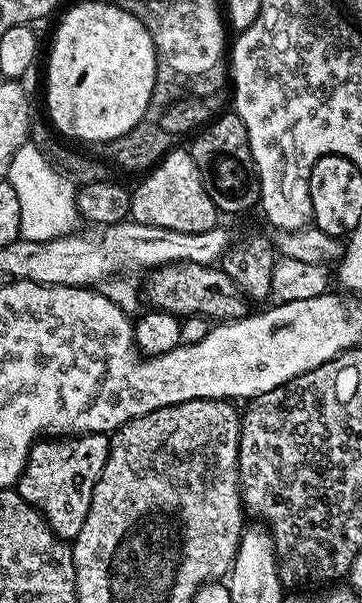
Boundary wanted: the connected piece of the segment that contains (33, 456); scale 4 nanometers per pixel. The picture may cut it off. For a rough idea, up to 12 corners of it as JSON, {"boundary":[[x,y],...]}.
{"boundary":[[101,432],[40,438],[17,491],[74,541],[105,470]]}

